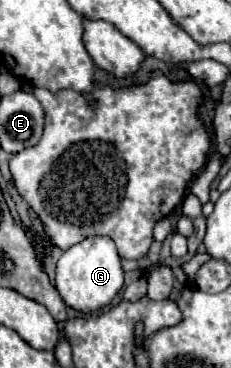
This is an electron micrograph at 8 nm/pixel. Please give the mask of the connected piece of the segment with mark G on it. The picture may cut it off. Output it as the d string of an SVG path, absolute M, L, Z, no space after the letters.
M106 236L86 238L72 248L68 248L56 266L56 288L62 296L62 300L84 314L92 314L96 310L106 308L120 292L124 284L124 272L120 266L120 256L116 252L116 246Z

